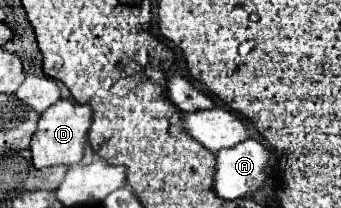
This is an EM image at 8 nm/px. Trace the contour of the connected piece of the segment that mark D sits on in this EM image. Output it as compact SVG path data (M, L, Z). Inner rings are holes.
M58 100L48 110L44 110L40 114L38 128L36 128L32 142L30 142L34 166L46 168L46 166L56 166L56 164L64 164L64 166L78 164L84 154L84 144L86 144L86 136L90 130L90 120L92 120L90 106L82 106L82 104L68 102L68 100Z

